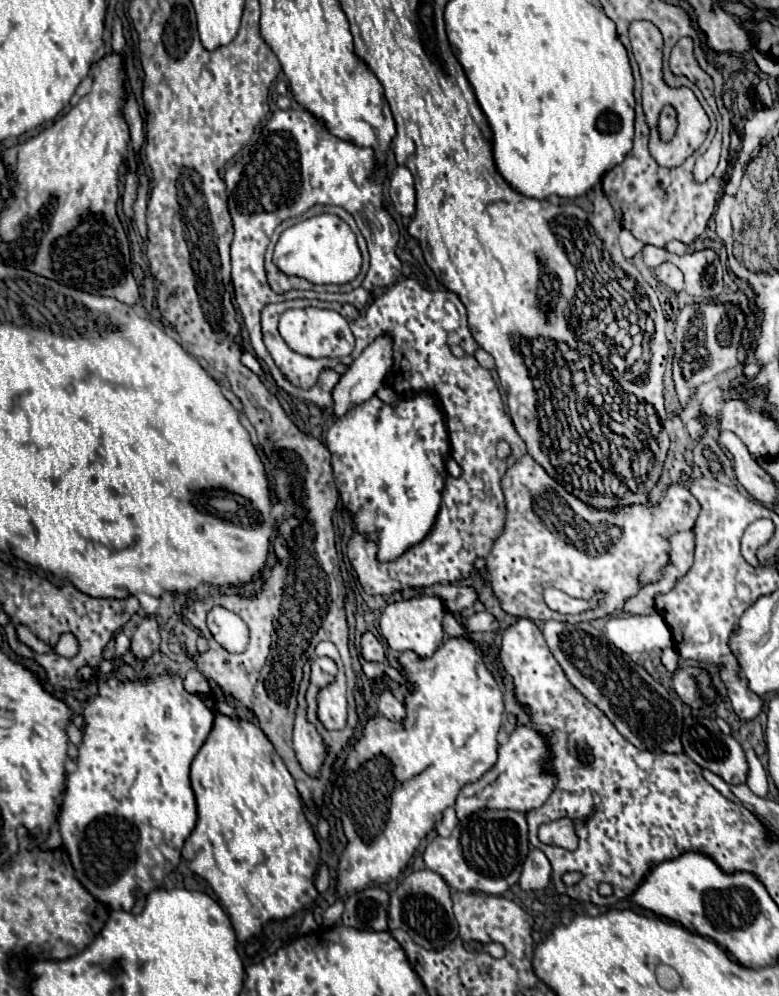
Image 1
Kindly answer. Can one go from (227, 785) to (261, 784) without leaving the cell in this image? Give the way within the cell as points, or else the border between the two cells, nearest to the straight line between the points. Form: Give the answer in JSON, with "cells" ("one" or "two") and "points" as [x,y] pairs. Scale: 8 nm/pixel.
{"cells":"one","points":[[258,790]]}

